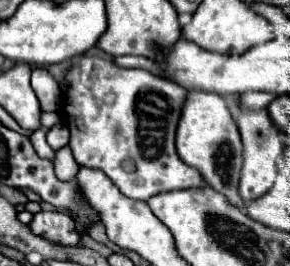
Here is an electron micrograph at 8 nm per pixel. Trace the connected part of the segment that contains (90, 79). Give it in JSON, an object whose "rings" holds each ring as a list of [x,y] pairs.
{"rings":[[[87,56],[73,60],[73,68],[65,76],[65,80],[69,84],[69,90],[67,104],[63,106],[63,118],[65,126],[71,132],[69,146],[73,150],[73,158],[81,166],[103,170],[125,196],[135,200],[149,200],[153,194],[169,190],[203,186],[203,178],[199,178],[191,166],[181,162],[175,152],[175,130],[181,118],[181,108],[187,98],[187,90],[147,70],[117,68],[111,60]]]}

